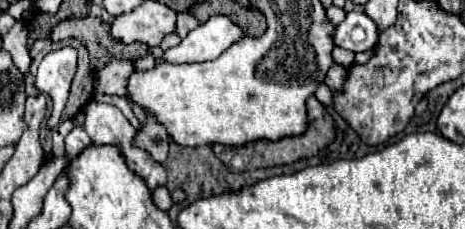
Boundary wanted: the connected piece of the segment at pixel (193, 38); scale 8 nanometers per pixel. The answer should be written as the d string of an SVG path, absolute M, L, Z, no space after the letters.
M213 16L205 24L199 24L193 32L189 32L189 36L185 36L183 42L177 48L165 50L161 60L167 60L167 62L207 62L207 60L215 60L231 44L239 42L243 36L245 36L243 30L235 22L231 22L227 16Z

